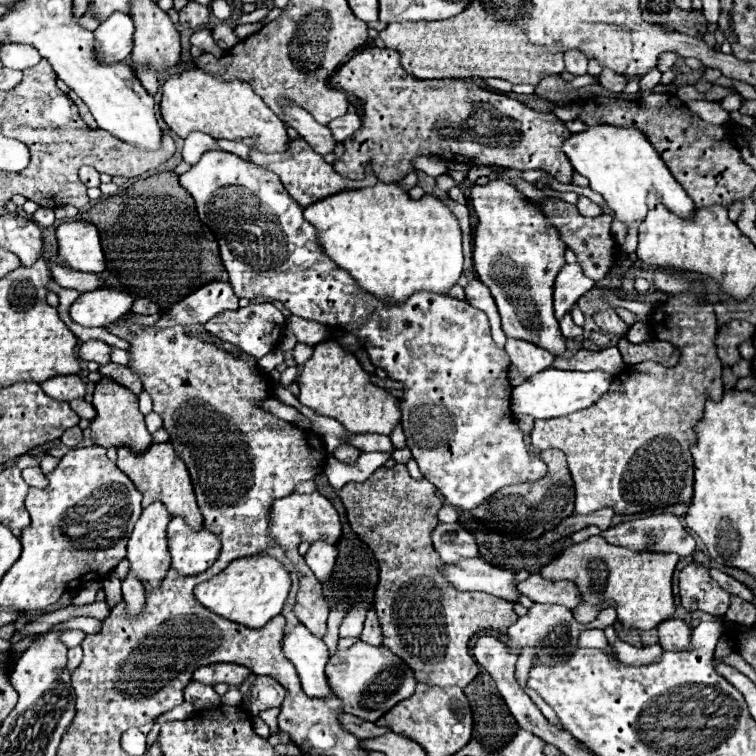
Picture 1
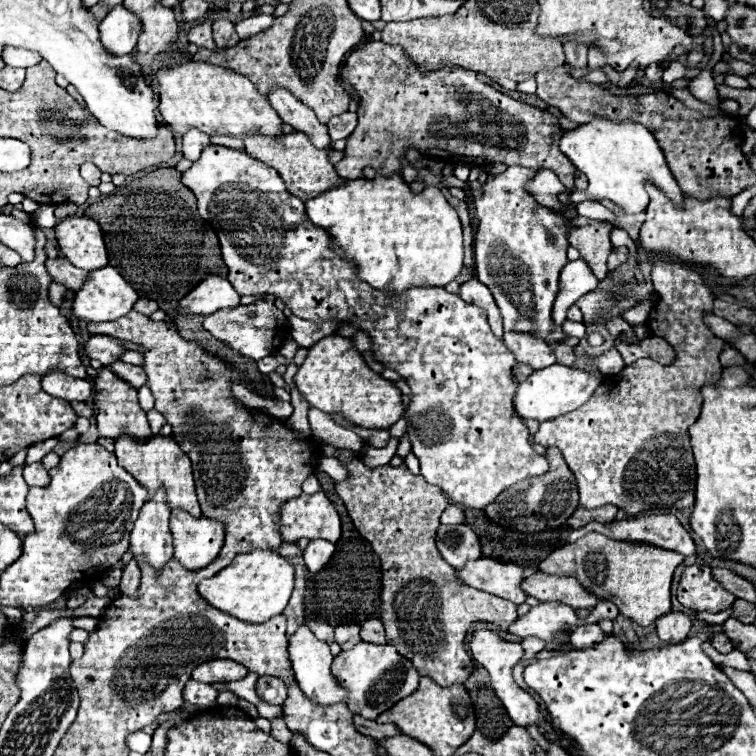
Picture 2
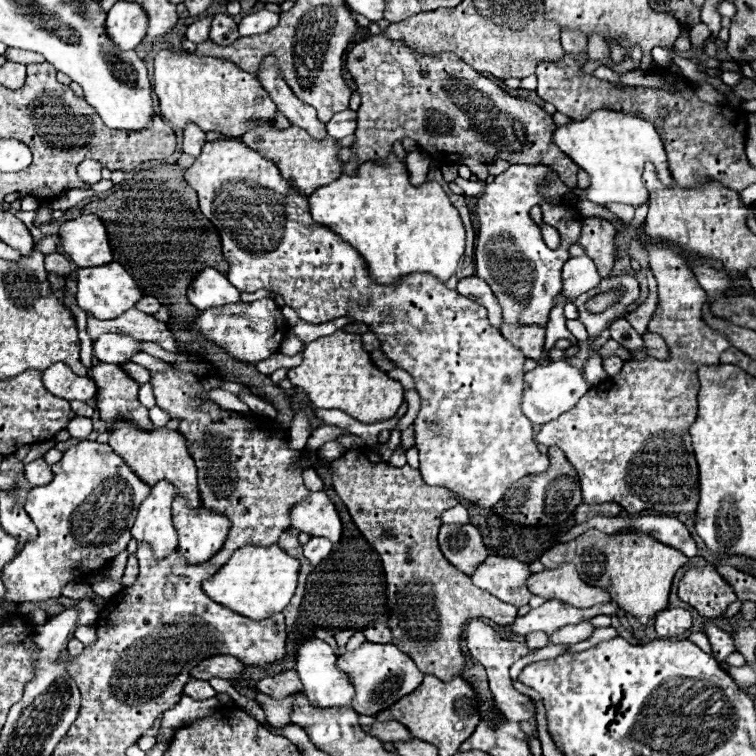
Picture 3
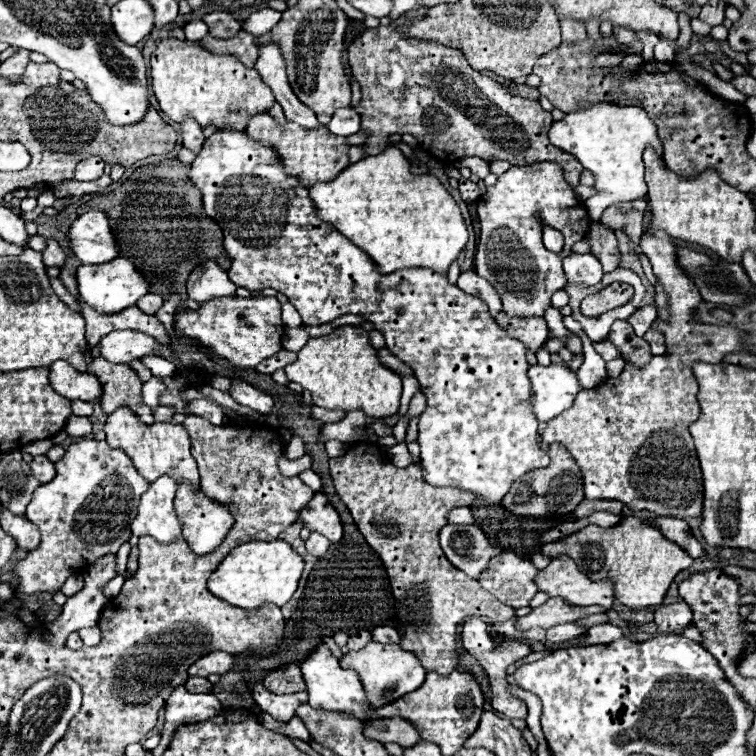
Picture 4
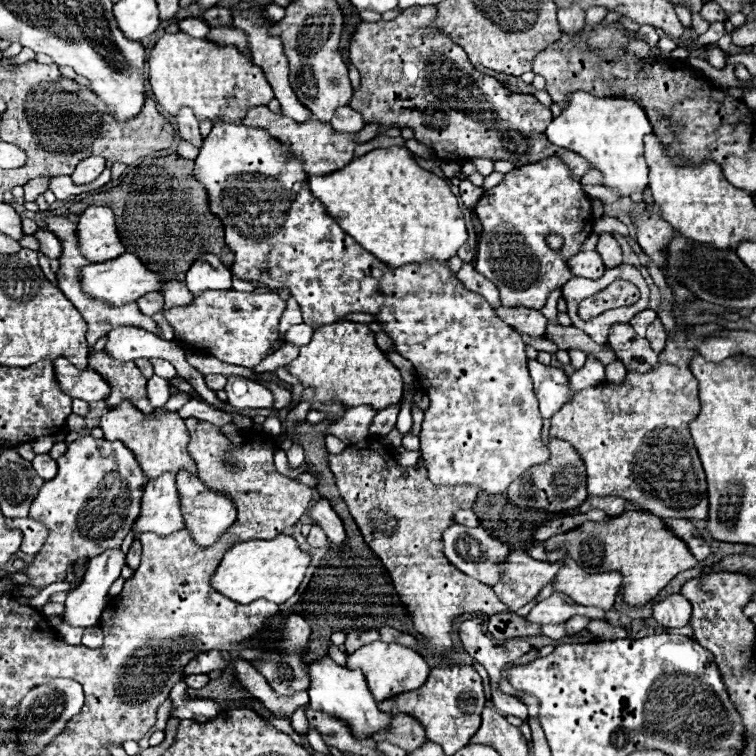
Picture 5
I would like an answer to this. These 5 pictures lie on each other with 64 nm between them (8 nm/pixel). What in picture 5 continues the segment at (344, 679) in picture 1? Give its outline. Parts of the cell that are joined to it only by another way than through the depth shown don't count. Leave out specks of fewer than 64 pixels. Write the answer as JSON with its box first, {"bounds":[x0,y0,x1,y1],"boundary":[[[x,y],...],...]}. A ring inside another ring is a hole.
{"bounds":[348,640,430,702],"boundary":[[[382,640],[366,644],[366,646],[358,648],[354,654],[350,654],[348,668],[354,668],[354,670],[360,668],[364,672],[376,702],[386,700],[386,696],[390,698],[390,696],[396,696],[400,692],[410,692],[410,690],[420,688],[430,674],[430,666],[426,664],[426,660],[418,652],[414,652],[402,644],[388,644]]]}

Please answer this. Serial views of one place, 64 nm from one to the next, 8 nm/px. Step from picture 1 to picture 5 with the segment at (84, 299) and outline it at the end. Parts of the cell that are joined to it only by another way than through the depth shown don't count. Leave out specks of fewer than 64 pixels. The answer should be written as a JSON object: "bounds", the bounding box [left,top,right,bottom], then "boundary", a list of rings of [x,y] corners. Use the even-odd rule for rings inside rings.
{"bounds":[82,252,162,306],"boundary":[[[126,252],[126,254],[122,254],[114,260],[108,260],[108,262],[102,262],[102,264],[88,264],[86,268],[82,268],[82,288],[92,298],[102,298],[102,300],[106,300],[114,306],[122,306],[122,304],[136,302],[140,296],[144,296],[148,292],[160,290],[162,282],[158,280],[156,272],[150,272],[138,260],[138,256]]]}

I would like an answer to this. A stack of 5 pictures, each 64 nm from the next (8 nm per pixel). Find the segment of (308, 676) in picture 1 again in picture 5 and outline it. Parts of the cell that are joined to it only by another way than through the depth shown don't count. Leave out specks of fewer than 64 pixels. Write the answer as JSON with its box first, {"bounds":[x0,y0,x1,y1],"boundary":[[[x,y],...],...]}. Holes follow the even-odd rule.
{"bounds":[310,656,394,740],"boundary":[[[328,656],[316,660],[310,664],[310,708],[330,714],[338,720],[342,720],[344,724],[350,726],[352,734],[356,736],[356,740],[366,740],[372,738],[374,732],[386,728],[390,724],[390,720],[394,716],[378,710],[378,704],[366,684],[366,678],[360,670],[350,670],[350,668],[342,668],[338,666],[334,660],[330,660]]]}

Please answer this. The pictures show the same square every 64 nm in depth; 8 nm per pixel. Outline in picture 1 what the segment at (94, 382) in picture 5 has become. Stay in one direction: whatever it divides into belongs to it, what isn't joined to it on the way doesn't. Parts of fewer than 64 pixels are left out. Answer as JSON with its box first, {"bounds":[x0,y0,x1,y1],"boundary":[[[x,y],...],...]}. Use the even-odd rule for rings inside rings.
{"bounds":[40,376,86,402],"boundary":[[[54,376],[44,380],[40,386],[50,398],[60,402],[70,402],[86,396],[86,384],[80,376]]]}

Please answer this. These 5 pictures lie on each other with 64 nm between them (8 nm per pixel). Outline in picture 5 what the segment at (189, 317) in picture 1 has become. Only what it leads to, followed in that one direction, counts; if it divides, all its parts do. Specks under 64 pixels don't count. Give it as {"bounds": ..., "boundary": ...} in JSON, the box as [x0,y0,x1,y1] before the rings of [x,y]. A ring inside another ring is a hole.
{"bounds":[186,254,232,294],"boundary":[[[204,254],[186,272],[186,284],[192,294],[204,290],[228,290],[232,288],[232,272],[214,254]]]}

